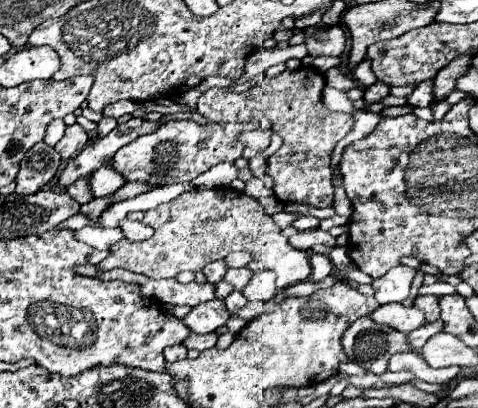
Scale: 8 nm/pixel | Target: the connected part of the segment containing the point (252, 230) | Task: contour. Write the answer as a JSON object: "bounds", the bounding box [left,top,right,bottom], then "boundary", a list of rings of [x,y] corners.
{"bounds":[96,187,312,289],"boundary":[[[228,187],[194,189],[182,193],[178,199],[158,205],[156,209],[130,213],[128,217],[156,229],[154,237],[134,243],[128,239],[114,243],[108,251],[108,259],[96,265],[98,273],[122,267],[152,279],[166,279],[176,277],[180,271],[202,271],[204,265],[222,259],[232,251],[250,251],[254,259],[262,261],[266,269],[276,273],[278,289],[286,289],[290,285],[306,281],[312,273],[308,253],[294,249],[288,243],[288,237],[280,233],[280,227],[268,213],[264,213],[258,201]]]}

